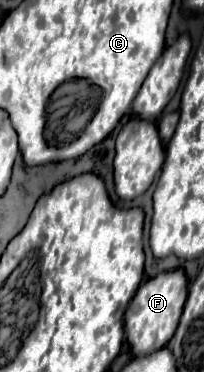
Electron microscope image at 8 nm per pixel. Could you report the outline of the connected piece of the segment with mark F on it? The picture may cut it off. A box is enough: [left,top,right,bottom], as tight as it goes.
[125,268,187,356]

